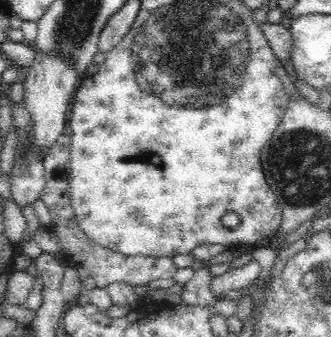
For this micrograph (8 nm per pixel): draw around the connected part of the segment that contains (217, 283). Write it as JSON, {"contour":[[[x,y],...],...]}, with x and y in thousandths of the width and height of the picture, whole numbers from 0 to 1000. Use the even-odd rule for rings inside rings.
{"contour":[[[761,772],[719,792],[719,798],[695,795],[677,816],[644,822],[634,861],[656,881],[689,869],[689,864],[722,864],[725,858],[749,855],[764,843],[764,834],[779,831],[785,813],[785,783]]]}

